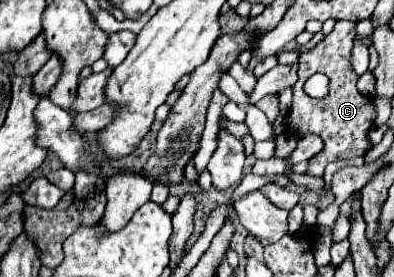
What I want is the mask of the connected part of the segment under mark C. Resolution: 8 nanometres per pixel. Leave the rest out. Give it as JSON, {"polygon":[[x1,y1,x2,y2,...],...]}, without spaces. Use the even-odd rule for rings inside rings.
{"polygon":[[338,20,329,36,325,36,317,46,303,50,299,56,299,80,293,86,293,106,291,106,291,124,289,132,297,138,305,134,319,134,325,142,325,148,311,158,309,172,311,176,323,176,323,170,327,162,335,160,347,160,365,156,365,152,371,148,367,140,367,132,375,122,375,110,371,98,363,96,357,89,359,75,351,66,351,50,353,50,355,24,351,21],[315,72,323,72,329,78,329,94,323,100,309,98,303,92,303,82,313,76]]}

